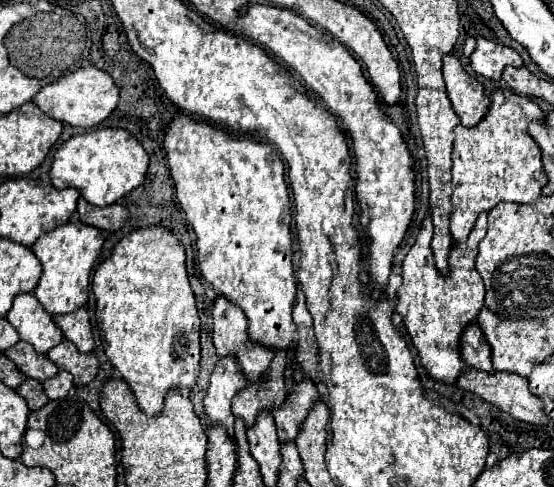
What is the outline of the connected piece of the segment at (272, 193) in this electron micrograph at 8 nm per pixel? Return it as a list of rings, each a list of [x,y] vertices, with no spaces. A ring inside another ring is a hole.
[[[185,114],[175,116],[167,130],[165,130],[165,138],[163,138],[163,148],[167,154],[167,162],[169,162],[169,170],[171,170],[171,178],[175,182],[175,194],[177,200],[189,220],[189,224],[193,226],[195,234],[197,234],[197,264],[201,270],[201,276],[207,280],[207,284],[211,284],[221,296],[225,296],[229,302],[233,302],[235,306],[239,306],[247,320],[249,320],[249,336],[251,340],[267,346],[267,348],[289,348],[293,346],[293,342],[297,340],[297,324],[291,318],[293,312],[293,302],[295,302],[295,294],[297,294],[297,278],[295,278],[295,264],[293,264],[293,252],[291,252],[291,221],[293,207],[289,192],[287,192],[287,184],[285,184],[285,166],[277,154],[277,150],[271,144],[263,144],[263,142],[255,142],[249,137],[232,138],[227,132],[221,128],[215,128],[213,124],[201,122],[201,120],[193,120]]]

